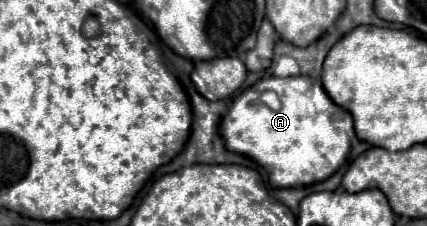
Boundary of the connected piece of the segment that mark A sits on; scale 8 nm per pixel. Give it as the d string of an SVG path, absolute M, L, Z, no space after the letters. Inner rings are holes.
M272 75L258 81L234 99L230 111L222 117L220 131L230 151L246 155L266 169L272 187L312 185L328 179L344 163L351 148L351 140L355 137L352 115L330 99L318 79L308 75L284 79Z

